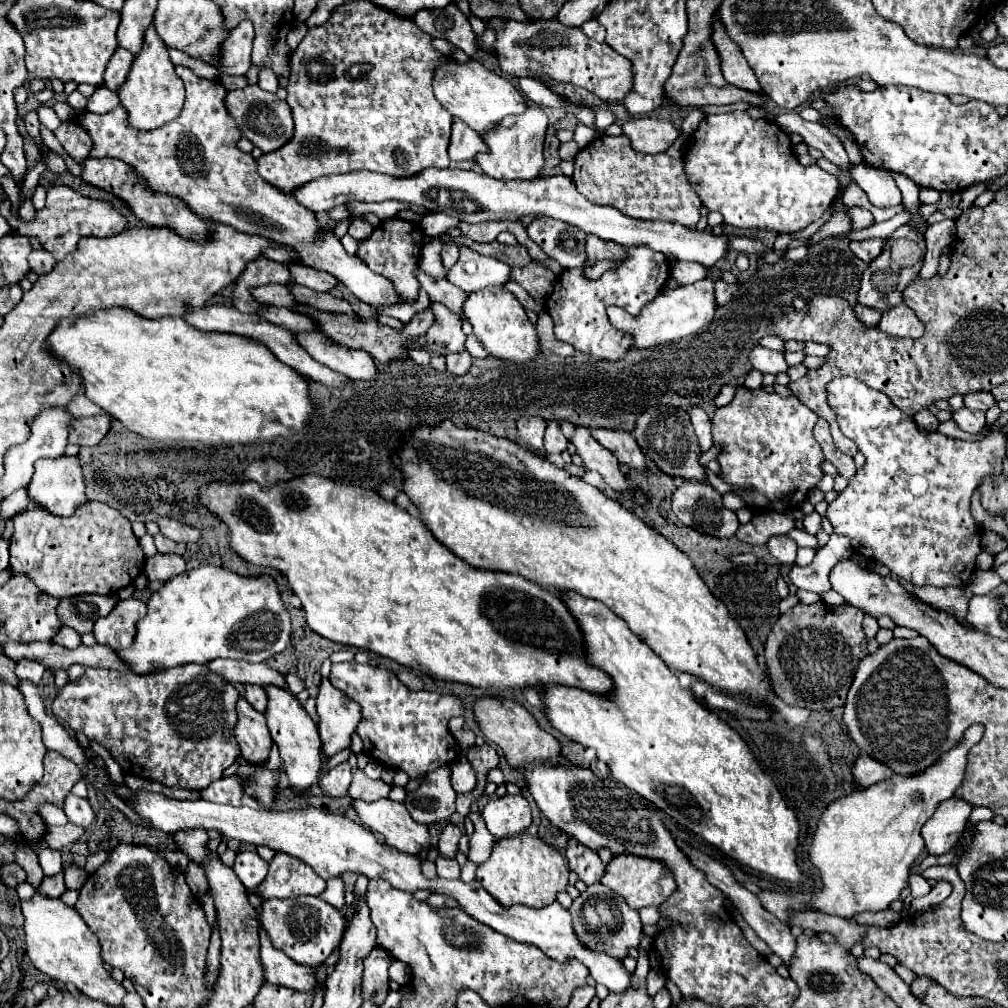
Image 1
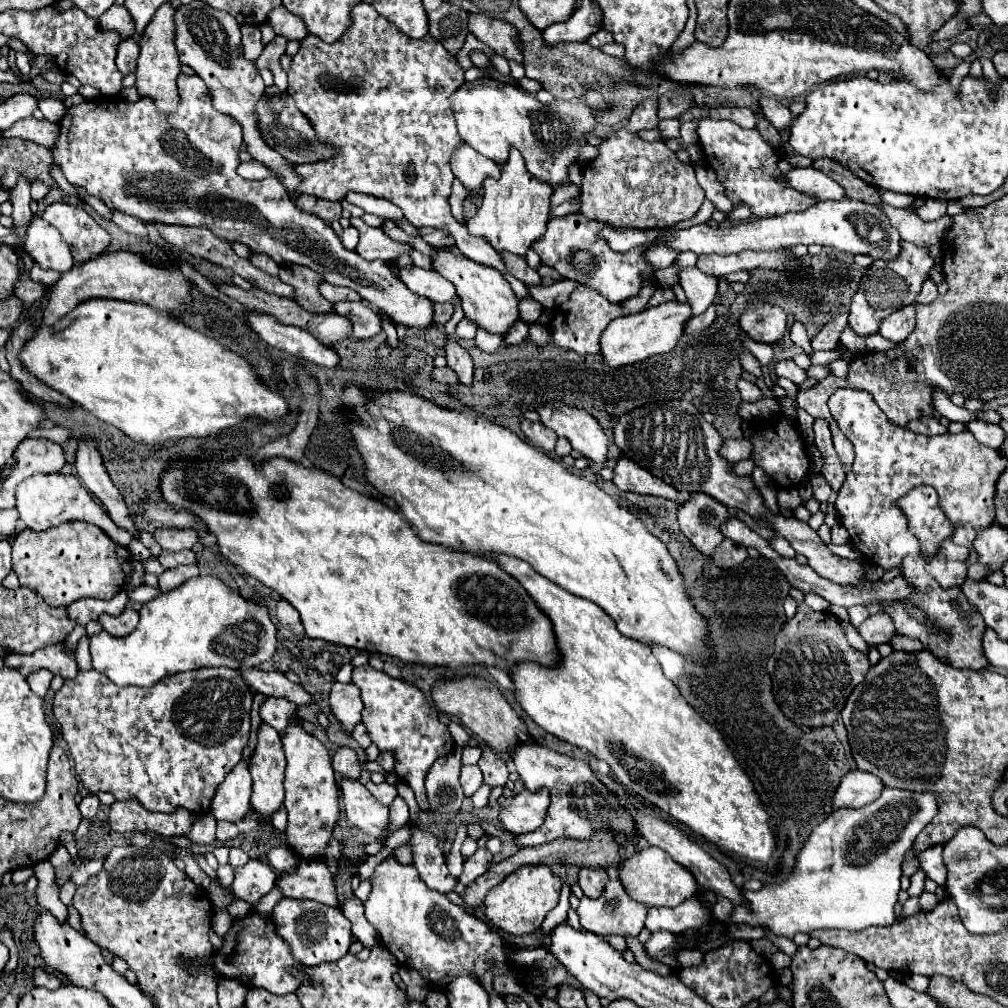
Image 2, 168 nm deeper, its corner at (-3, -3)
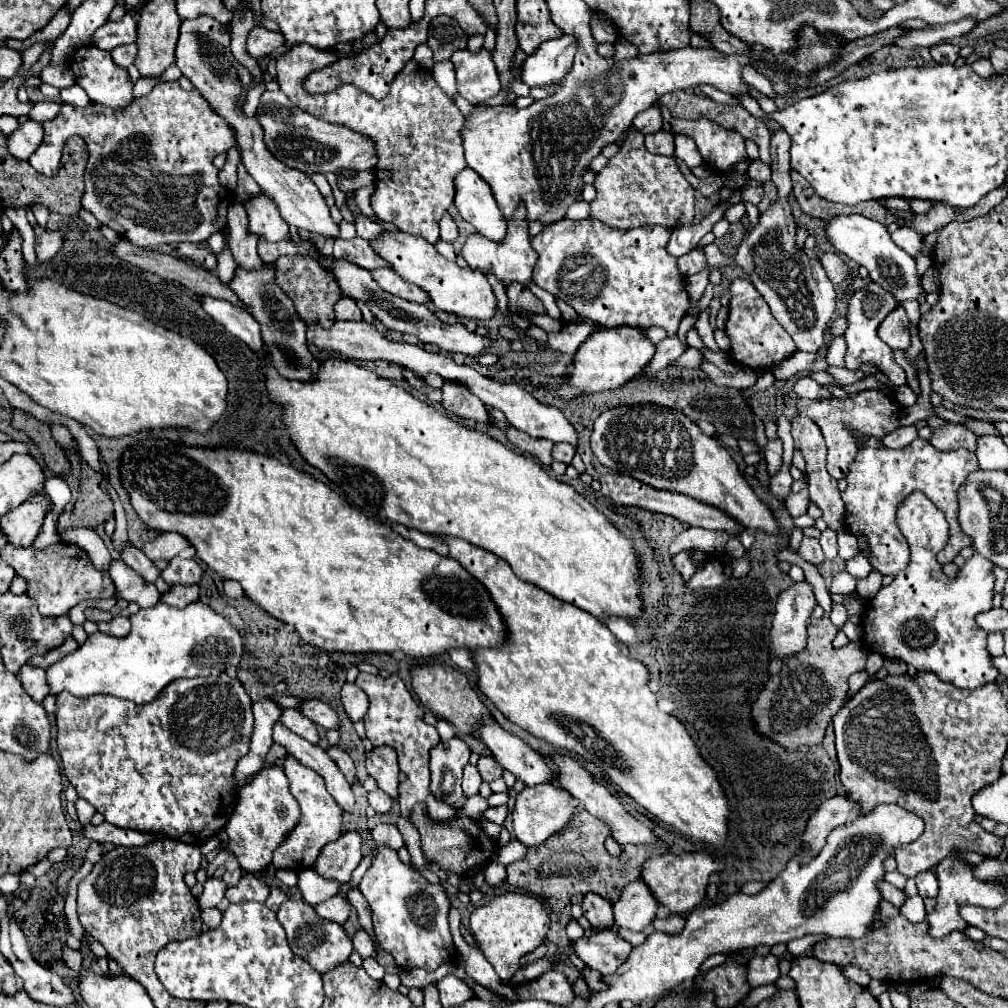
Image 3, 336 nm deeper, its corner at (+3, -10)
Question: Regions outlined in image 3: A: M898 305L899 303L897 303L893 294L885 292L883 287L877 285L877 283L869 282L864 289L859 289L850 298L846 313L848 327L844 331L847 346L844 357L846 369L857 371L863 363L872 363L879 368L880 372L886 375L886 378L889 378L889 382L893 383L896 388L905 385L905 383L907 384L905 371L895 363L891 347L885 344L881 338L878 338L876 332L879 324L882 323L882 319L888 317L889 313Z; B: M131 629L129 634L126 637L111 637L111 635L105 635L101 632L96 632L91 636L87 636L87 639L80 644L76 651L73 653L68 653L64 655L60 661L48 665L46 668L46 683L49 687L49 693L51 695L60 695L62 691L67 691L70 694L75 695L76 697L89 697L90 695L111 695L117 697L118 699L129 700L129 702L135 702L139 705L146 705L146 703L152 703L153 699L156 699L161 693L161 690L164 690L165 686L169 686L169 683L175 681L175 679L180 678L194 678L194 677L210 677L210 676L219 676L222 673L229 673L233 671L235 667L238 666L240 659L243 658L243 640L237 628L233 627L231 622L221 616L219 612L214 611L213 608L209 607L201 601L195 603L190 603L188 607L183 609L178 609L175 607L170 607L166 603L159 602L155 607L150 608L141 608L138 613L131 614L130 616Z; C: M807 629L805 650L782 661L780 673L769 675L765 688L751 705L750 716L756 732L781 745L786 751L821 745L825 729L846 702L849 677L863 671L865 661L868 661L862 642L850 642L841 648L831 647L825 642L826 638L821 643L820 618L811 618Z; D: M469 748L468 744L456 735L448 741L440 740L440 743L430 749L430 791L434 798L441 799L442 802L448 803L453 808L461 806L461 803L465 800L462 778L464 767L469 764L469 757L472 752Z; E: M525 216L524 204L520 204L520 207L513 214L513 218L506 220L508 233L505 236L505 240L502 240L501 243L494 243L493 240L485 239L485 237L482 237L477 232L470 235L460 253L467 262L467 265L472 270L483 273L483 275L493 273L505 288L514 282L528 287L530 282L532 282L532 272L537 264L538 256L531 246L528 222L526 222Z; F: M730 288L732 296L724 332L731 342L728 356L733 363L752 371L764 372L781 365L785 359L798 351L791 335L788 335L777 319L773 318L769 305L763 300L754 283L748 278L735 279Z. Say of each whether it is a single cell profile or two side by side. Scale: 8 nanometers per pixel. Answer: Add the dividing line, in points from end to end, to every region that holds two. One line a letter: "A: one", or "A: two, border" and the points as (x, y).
A: one
B: one
C: one
D: one
E: one
F: one

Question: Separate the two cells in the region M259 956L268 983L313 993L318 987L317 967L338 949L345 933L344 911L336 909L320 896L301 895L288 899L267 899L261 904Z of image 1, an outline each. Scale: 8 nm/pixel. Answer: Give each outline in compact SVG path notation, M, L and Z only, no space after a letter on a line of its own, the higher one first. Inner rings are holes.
M301 895L288 899L267 899L261 904L260 926L270 936L272 946L286 953L301 965L315 968L324 964L328 956L338 949L345 933L344 911L336 909L320 896Z
M259 926L259 956L264 978L268 983L296 989L297 992L313 993L318 987L317 969L311 965L301 965L286 953L272 946L268 933Z

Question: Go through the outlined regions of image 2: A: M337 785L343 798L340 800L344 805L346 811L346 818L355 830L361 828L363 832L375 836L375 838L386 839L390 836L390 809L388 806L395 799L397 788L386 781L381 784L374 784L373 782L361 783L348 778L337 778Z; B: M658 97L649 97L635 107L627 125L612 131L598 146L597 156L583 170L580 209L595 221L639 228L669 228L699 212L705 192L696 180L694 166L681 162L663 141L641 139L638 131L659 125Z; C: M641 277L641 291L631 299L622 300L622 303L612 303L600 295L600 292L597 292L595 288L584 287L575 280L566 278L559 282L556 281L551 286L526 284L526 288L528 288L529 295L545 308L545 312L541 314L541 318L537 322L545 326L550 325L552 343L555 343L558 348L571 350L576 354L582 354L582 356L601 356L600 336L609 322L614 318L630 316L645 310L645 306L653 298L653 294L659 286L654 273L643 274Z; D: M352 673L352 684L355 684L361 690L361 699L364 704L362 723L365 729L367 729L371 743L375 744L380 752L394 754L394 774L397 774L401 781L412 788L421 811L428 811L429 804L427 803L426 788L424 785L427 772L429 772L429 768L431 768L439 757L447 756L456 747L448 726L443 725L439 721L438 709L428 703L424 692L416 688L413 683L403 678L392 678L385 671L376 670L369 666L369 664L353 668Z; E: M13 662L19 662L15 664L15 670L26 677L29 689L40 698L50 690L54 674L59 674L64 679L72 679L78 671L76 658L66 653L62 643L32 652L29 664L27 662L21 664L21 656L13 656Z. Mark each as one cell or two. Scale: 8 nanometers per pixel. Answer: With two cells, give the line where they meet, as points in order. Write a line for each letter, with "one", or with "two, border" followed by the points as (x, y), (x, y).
A: two, border (364, 783), (368, 791), (381, 804), (387, 807)
B: one
C: two, border (578, 284), (570, 292), (568, 298), (552, 312), (550, 324)
D: one
E: two, border (52, 675), (48, 670), (39, 668), (32, 671), (26, 677)

